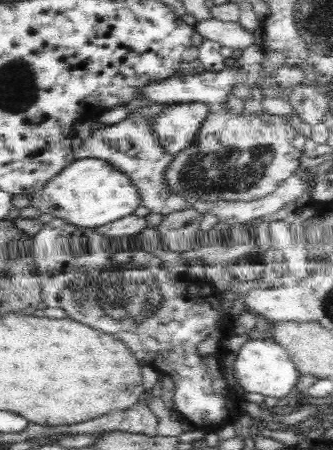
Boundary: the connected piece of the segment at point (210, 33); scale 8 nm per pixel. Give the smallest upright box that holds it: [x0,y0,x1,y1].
[192,18,254,50]

